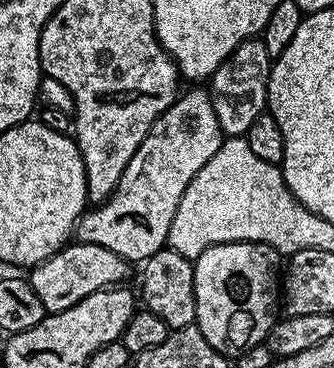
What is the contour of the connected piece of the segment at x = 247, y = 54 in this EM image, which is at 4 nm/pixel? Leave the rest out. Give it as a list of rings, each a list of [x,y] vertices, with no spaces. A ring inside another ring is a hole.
[[[260,36],[248,37],[229,58],[208,78],[209,98],[215,107],[215,119],[219,119],[219,127],[226,138],[244,137],[251,123],[266,112],[269,99],[269,71],[271,58],[264,40]]]

